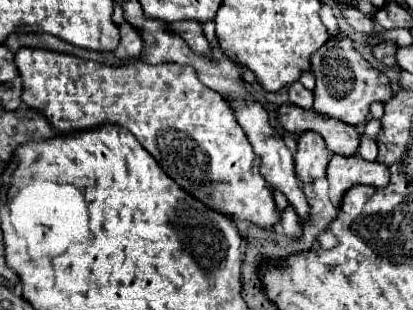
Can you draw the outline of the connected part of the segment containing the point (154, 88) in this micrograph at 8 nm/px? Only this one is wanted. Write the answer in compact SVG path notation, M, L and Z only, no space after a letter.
M30 47L16 51L16 65L24 81L22 101L32 109L42 111L56 131L70 133L78 129L92 129L104 123L126 127L180 187L184 187L208 207L228 213L236 221L248 219L262 227L272 227L278 223L280 215L276 213L272 189L260 173L260 157L252 151L252 145L234 119L234 111L230 111L226 99L218 91L202 85L192 67L176 63L150 65L142 59L134 59L130 65L110 65L86 61L68 53Z

